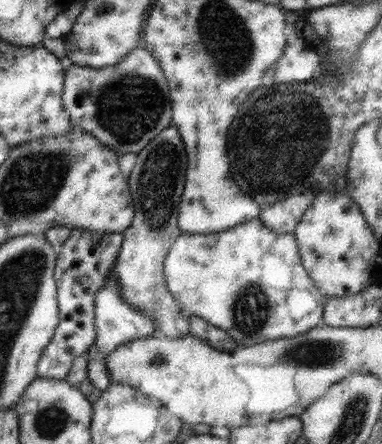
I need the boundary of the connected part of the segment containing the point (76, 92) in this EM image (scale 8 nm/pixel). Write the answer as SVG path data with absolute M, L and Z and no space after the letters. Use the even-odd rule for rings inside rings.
M134 48L127 56L113 66L93 68L73 63L64 71L64 89L62 105L70 114L70 121L74 128L80 128L94 136L101 144L109 146L111 150L121 155L127 152L138 154L165 128L172 126L172 102L170 90L161 66L157 59L143 48Z

